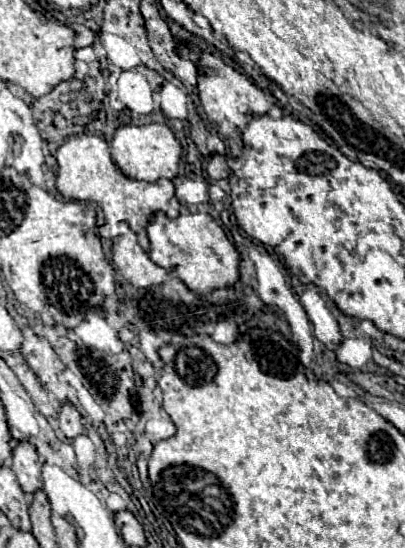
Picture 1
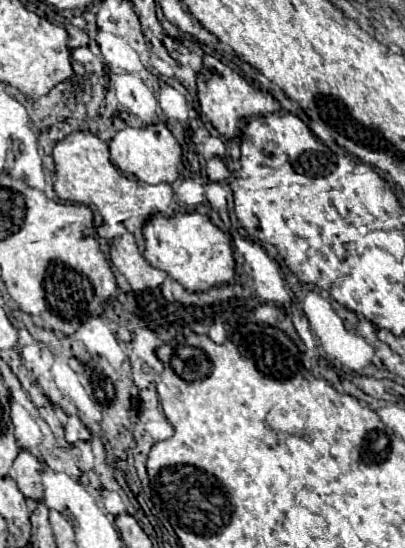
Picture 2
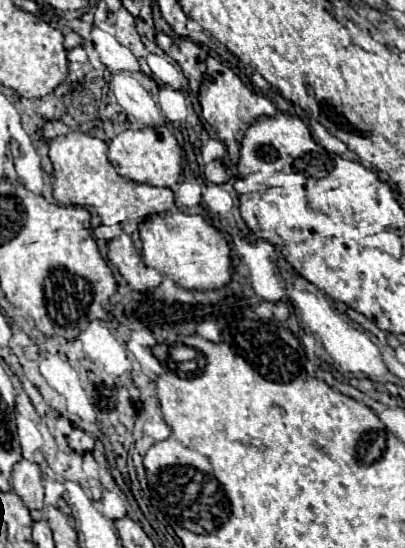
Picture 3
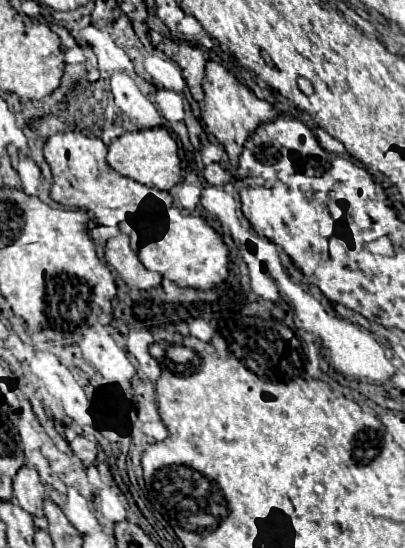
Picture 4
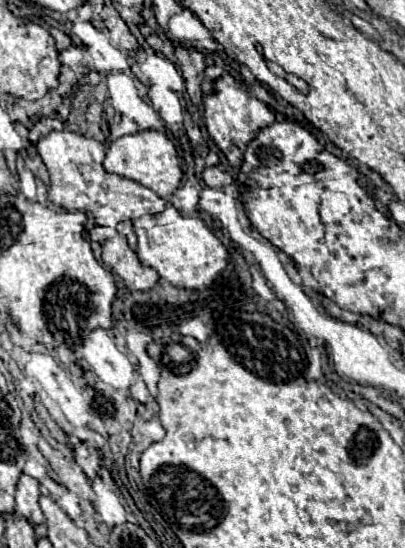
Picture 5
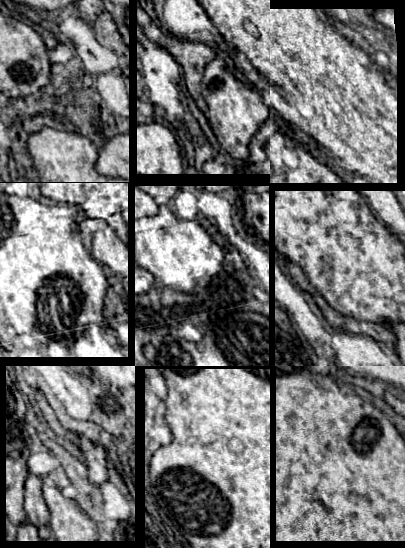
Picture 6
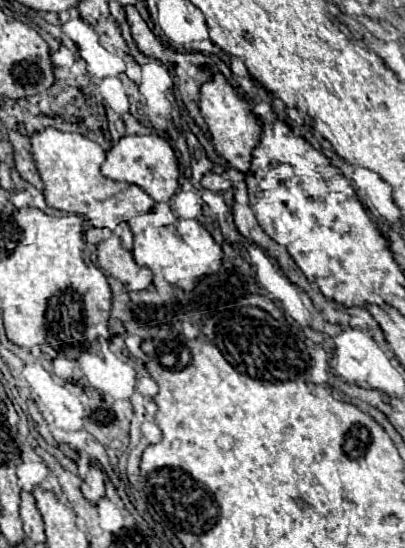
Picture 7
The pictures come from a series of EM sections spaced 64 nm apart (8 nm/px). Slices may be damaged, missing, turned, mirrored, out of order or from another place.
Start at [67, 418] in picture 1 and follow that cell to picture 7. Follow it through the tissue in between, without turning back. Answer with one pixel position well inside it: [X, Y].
[93, 489]

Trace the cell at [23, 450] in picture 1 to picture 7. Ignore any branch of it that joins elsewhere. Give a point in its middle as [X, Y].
[33, 524]

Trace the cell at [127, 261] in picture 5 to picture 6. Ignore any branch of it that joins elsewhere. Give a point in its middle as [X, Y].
[106, 247]

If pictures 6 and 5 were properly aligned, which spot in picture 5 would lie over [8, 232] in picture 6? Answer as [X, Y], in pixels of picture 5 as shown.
[16, 240]

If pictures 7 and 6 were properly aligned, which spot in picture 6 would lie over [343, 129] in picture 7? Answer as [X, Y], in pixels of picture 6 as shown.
[335, 138]

